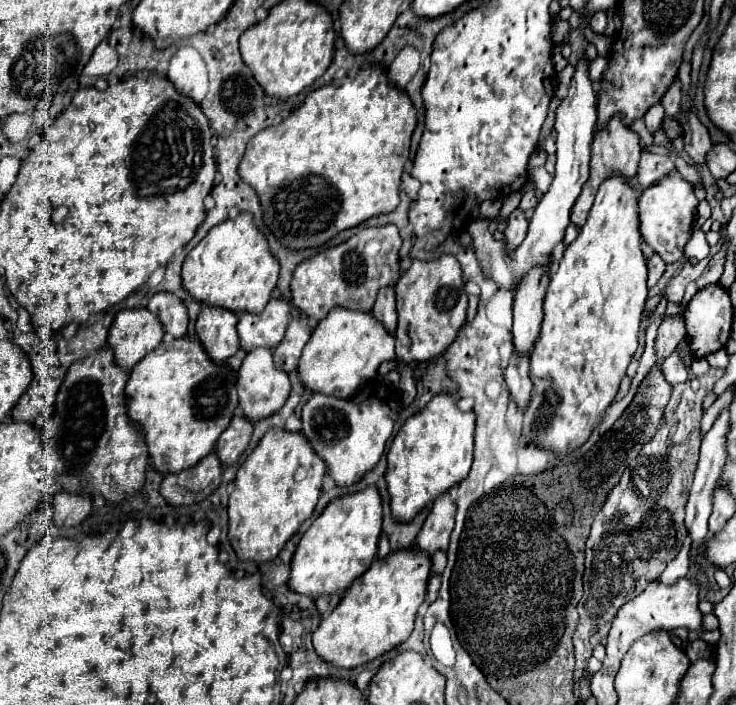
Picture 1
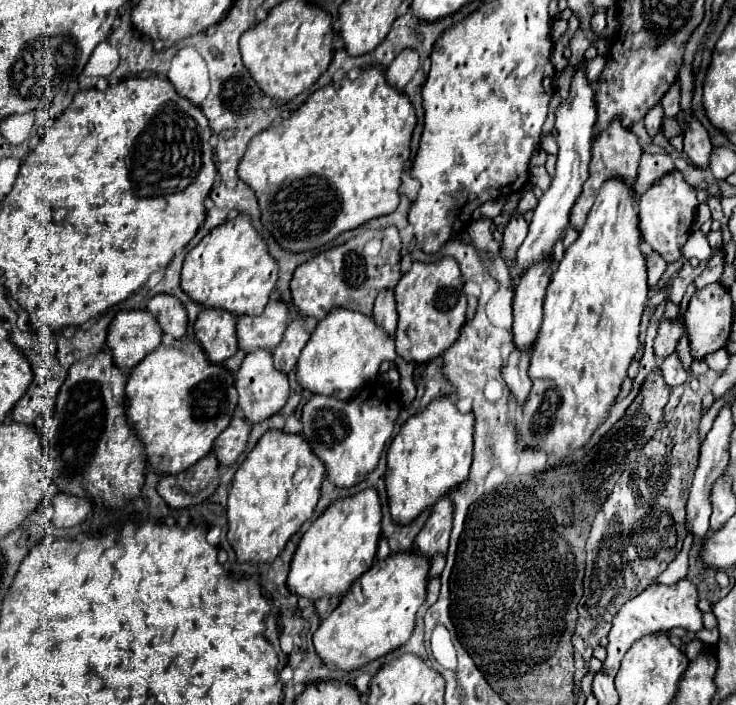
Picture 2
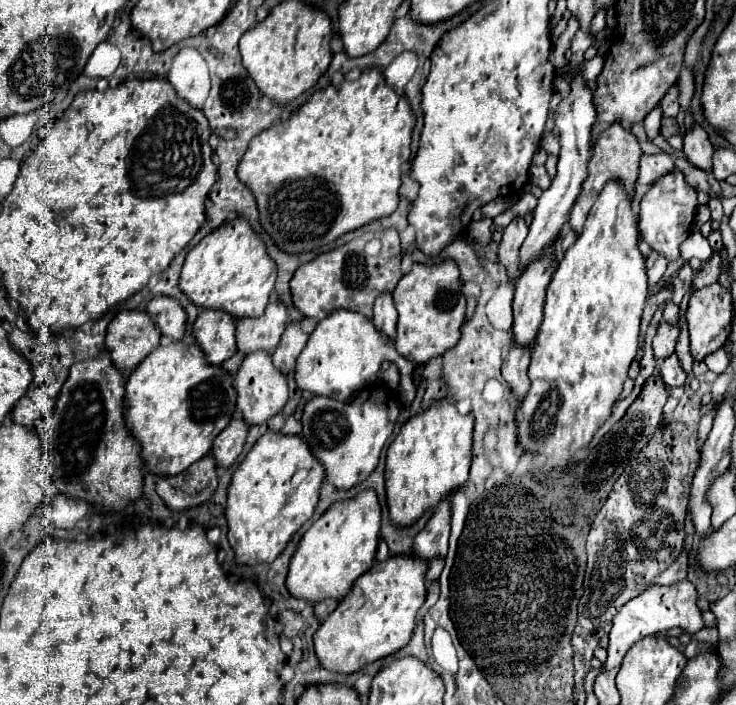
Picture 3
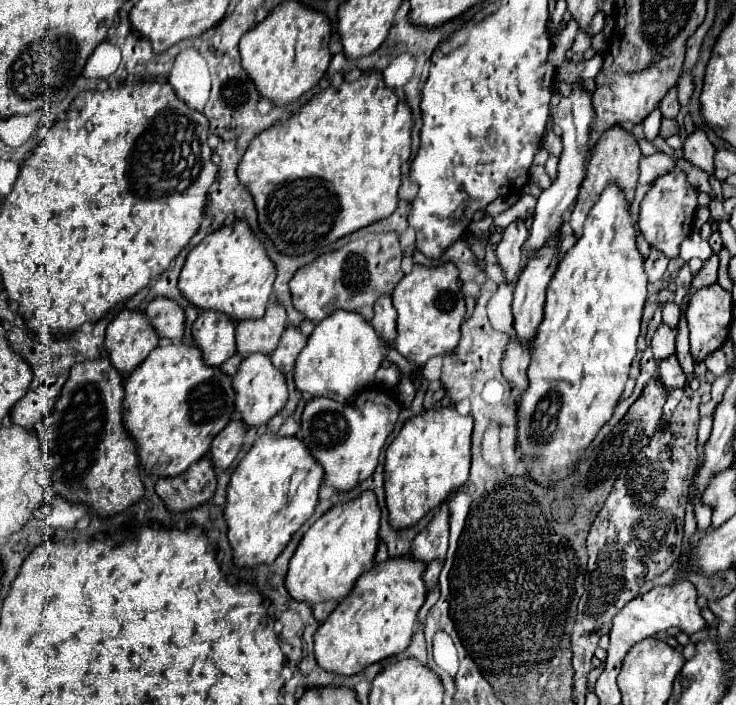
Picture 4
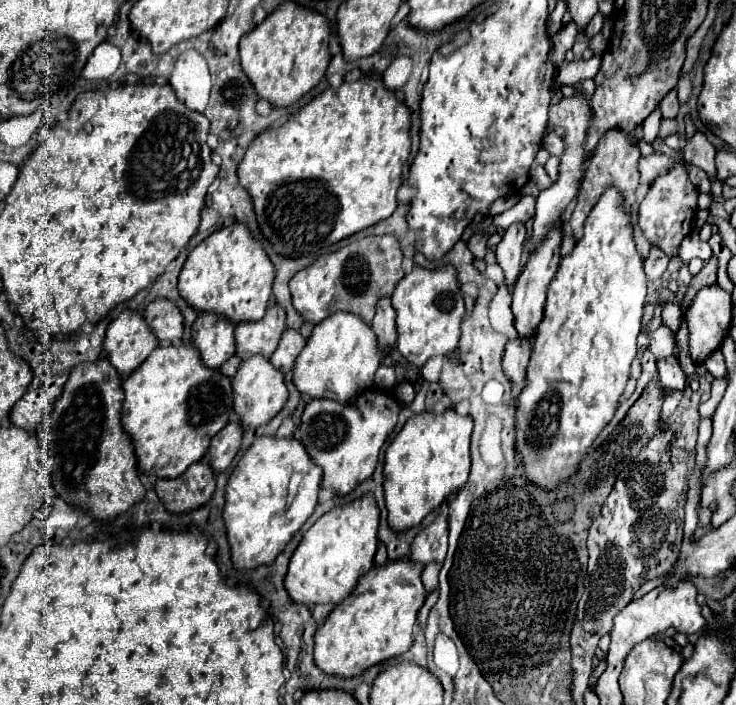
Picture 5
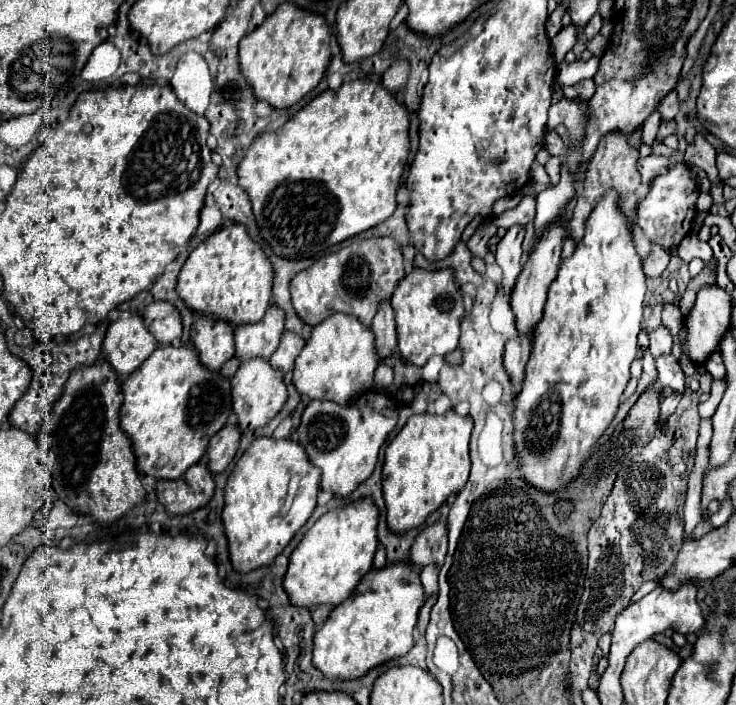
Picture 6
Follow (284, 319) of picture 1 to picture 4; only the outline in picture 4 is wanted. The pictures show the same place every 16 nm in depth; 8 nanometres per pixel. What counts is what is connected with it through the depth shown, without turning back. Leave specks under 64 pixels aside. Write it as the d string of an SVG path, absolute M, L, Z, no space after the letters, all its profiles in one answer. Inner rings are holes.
M270 302L264 316L256 320L240 320L236 324L236 346L238 352L246 358L252 352L272 354L280 342L282 332L286 330L286 308L278 302Z

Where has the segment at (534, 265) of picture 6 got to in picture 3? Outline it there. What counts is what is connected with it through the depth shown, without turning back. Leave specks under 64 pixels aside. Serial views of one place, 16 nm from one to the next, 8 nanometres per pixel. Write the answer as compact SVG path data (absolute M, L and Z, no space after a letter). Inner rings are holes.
M546 252L542 260L536 260L534 264L530 264L526 268L526 272L522 272L522 276L516 280L514 286L514 342L520 344L520 348L530 348L530 344L536 340L536 334L540 330L542 324L542 306L544 306L544 296L546 296L546 288L550 284L554 272L554 252Z

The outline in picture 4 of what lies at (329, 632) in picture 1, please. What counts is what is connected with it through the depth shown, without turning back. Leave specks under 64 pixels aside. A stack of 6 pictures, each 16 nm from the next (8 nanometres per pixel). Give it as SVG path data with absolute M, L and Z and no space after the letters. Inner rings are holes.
M398 556L374 564L372 570L360 576L352 592L314 634L314 654L318 664L328 672L350 676L372 662L402 652L412 640L416 614L426 600L424 572L426 564L420 564L420 560Z

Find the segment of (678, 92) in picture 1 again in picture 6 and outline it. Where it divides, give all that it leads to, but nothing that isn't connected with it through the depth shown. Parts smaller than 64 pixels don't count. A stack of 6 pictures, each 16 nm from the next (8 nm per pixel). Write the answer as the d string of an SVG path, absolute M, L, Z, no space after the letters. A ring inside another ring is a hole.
M676 90L666 94L666 98L658 104L658 112L662 114L662 120L672 120L678 114L678 96L676 96Z

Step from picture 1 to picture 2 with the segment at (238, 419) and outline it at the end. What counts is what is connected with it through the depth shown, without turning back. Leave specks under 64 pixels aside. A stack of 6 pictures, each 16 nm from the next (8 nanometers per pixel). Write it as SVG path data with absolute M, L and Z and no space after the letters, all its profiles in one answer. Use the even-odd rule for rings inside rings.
M236 416L232 418L230 426L218 436L216 444L214 444L214 454L220 460L220 466L232 466L238 456L244 452L248 438L252 432L252 424L248 424L248 420Z

